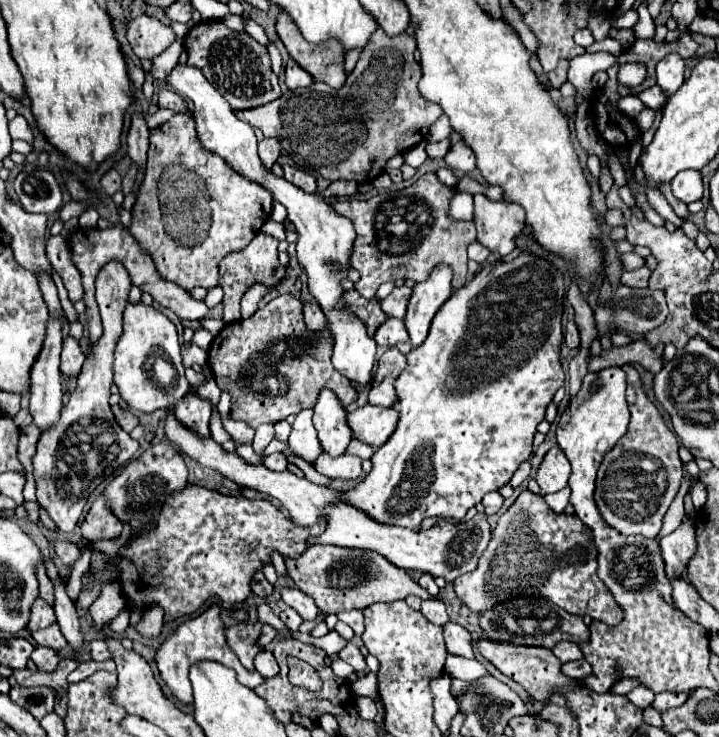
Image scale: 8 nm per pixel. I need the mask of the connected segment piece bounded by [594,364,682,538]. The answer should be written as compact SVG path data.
M626 364L622 370L626 372L626 400L632 418L624 438L620 438L600 464L594 496L602 518L620 534L654 538L660 532L662 516L680 488L682 460L678 458L676 434L666 428L660 412L644 394L636 368Z

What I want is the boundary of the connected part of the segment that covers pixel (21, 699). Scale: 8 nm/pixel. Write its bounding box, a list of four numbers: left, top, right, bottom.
[10,686,54,720]

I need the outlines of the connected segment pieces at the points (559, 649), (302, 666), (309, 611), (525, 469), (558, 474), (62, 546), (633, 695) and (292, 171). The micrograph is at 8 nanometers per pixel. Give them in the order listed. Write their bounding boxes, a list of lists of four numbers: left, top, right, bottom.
[[552,642,584,664],[288,658,322,690],[280,586,318,620],[509,461,531,488],[536,446,570,494],[54,540,82,566],[626,685,655,709],[284,164,316,192]]

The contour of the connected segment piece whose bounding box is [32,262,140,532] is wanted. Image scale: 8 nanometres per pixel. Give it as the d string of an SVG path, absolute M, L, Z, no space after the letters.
M108 262L100 270L96 278L96 302L104 324L104 334L96 342L92 358L84 362L78 386L74 394L70 394L68 404L62 408L60 420L40 436L36 454L32 458L36 500L48 510L50 518L62 532L72 532L76 528L90 492L102 480L110 478L114 470L118 470L130 458L134 458L134 454L140 448L140 442L130 438L130 434L120 428L108 402L112 386L112 362L114 362L112 352L122 332L122 312L132 284L126 272L128 270L124 270L120 262Z

